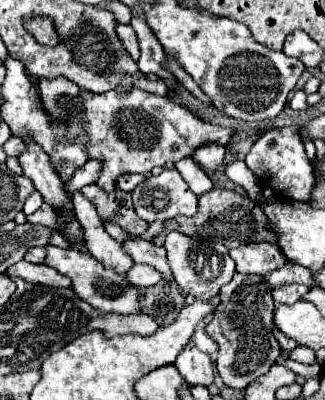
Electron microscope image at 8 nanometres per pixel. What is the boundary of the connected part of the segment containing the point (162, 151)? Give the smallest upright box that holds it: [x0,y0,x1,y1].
[37,78,229,192]

